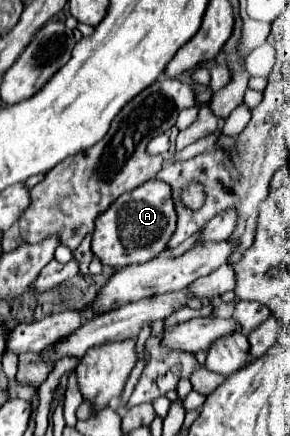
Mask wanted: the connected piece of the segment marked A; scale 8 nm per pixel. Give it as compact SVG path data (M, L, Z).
M153 179L121 195L119 201L111 203L111 207L95 219L91 249L101 259L103 265L113 269L145 263L165 251L171 231L175 231L175 221L177 217L175 217L169 185Z

